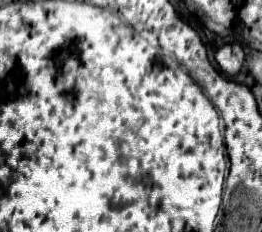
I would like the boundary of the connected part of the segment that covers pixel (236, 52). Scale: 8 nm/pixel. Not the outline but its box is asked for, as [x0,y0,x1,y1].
[214,43,244,75]

